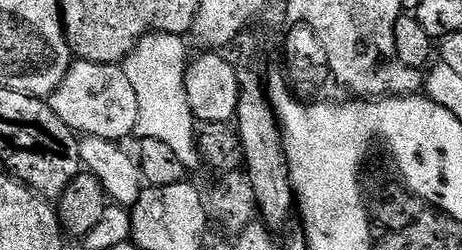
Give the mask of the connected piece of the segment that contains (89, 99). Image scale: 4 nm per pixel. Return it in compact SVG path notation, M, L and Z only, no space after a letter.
M82 59L70 63L63 81L48 96L47 102L63 125L82 136L125 141L139 127L139 101L135 97L135 88L127 81L124 66L115 63L92 63Z

